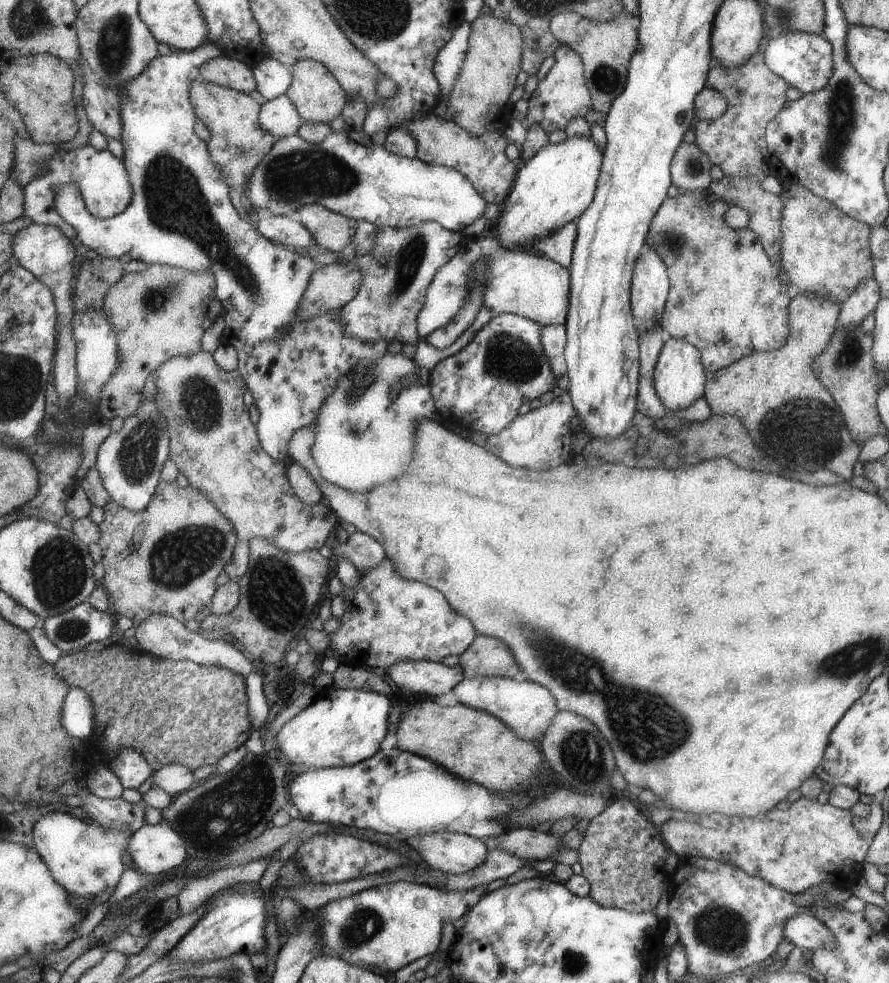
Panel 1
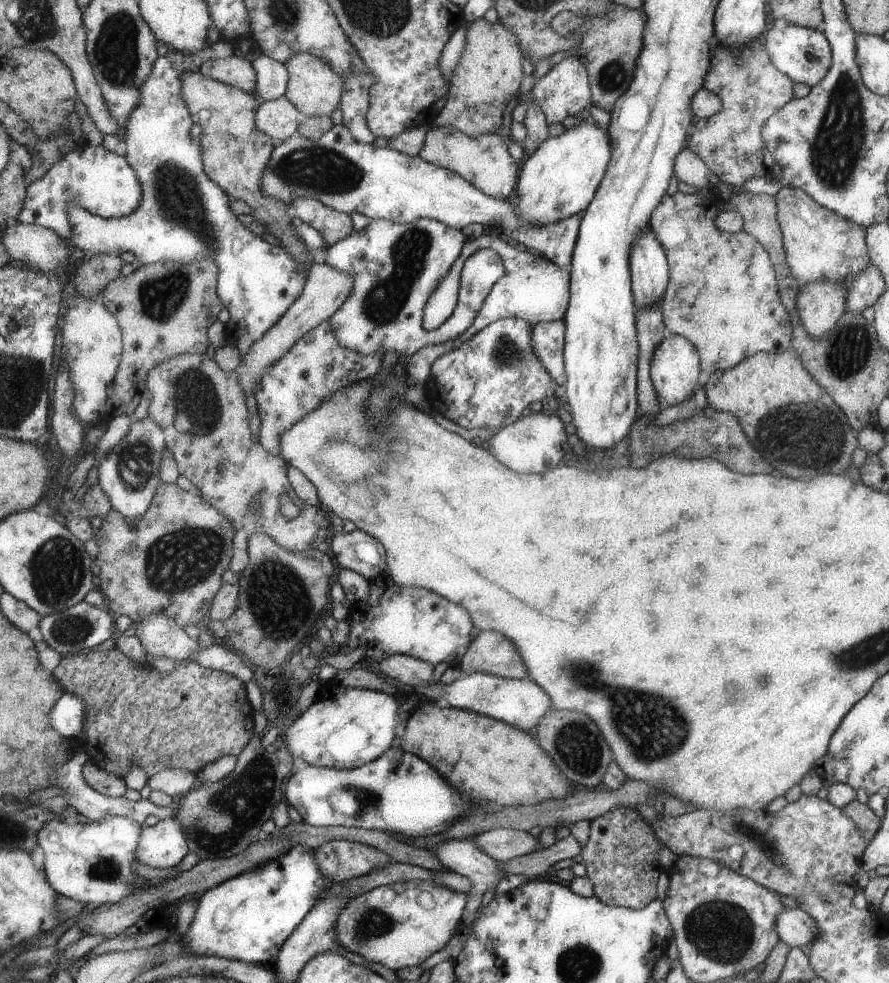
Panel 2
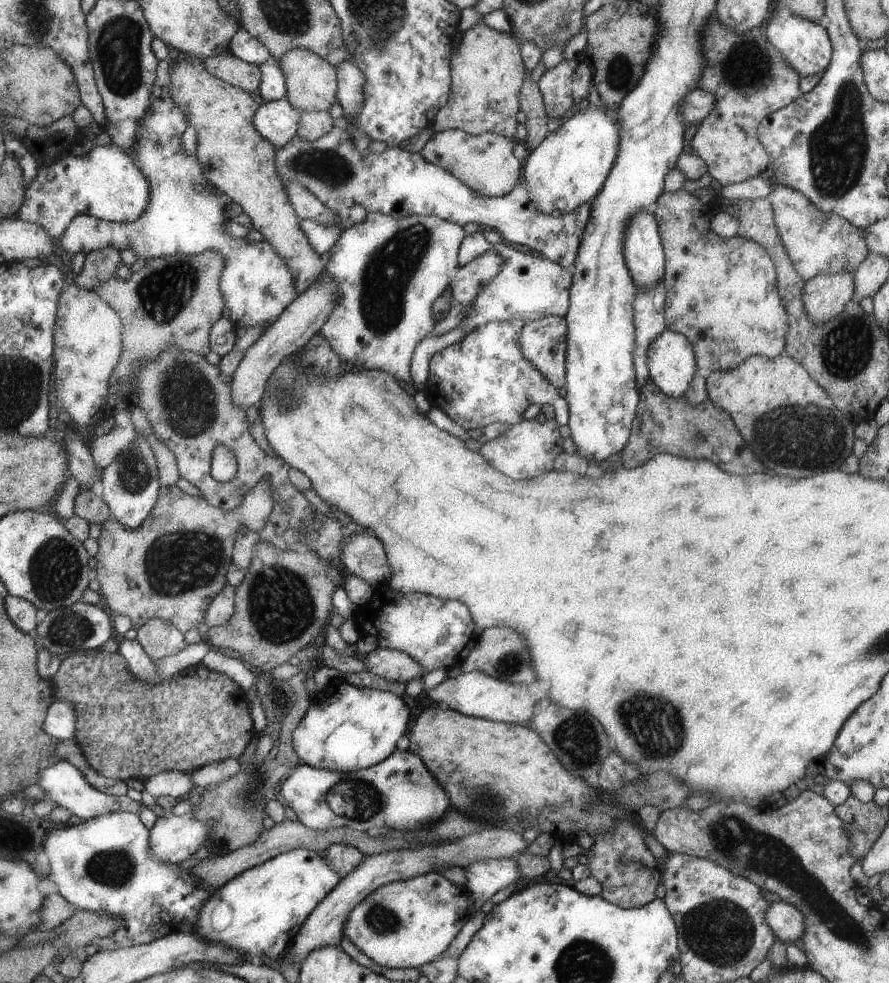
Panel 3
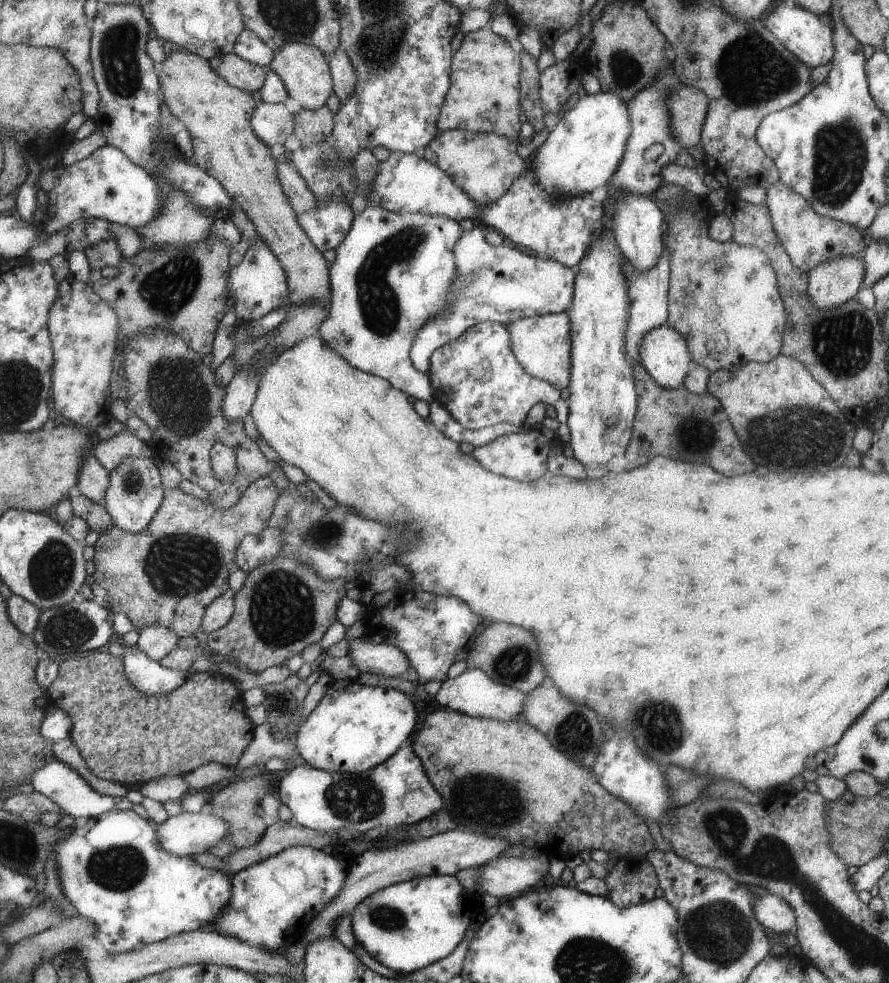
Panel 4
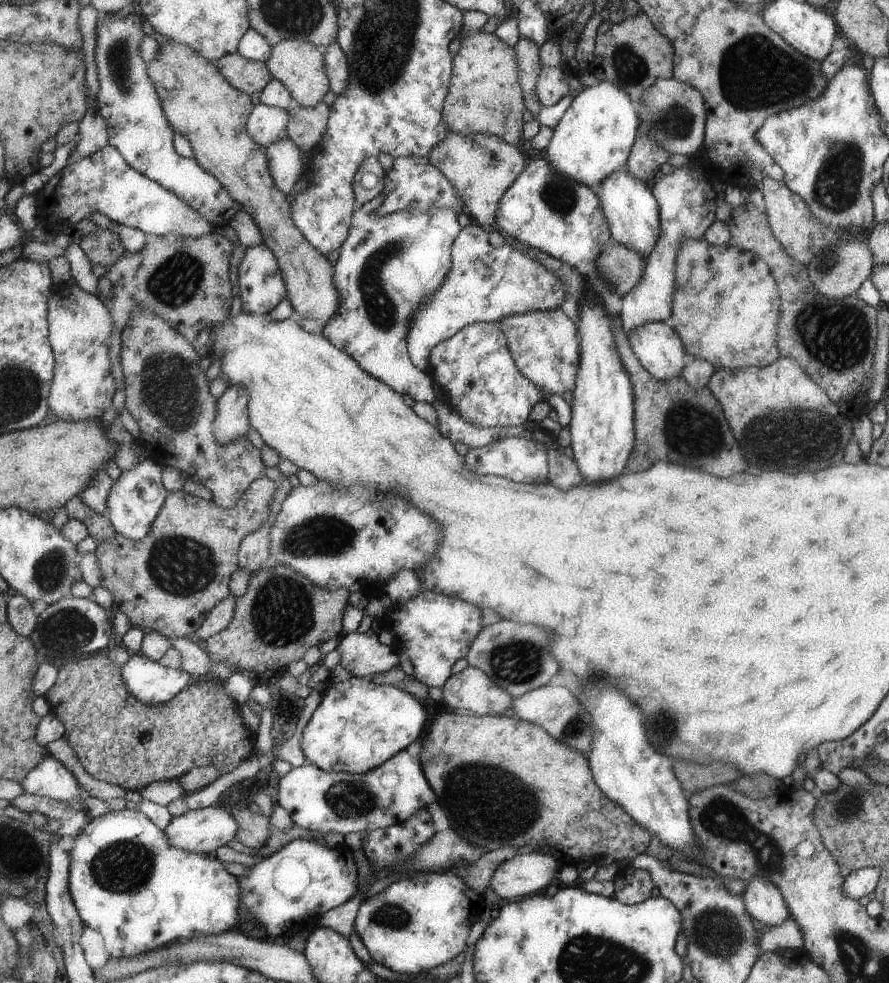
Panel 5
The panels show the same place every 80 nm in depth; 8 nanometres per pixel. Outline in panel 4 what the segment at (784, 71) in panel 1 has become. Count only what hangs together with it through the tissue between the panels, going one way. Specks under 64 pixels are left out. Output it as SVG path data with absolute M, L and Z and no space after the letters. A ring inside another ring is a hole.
M782 2L769 10L769 14L765 14L765 28L811 70L830 62L835 55L832 44L833 28L822 24L820 17L821 15L809 12L801 6Z

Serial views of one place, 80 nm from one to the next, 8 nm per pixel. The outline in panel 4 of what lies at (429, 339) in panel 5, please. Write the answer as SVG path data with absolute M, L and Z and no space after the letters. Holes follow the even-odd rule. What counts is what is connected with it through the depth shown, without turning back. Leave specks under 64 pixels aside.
M473 225L471 230L463 233L452 252L455 254L456 276L453 278L452 285L447 288L449 306L444 312L439 312L433 320L421 324L421 329L416 333L415 342L409 352L412 365L415 366L417 372L428 373L432 353L438 347L456 340L457 336L462 335L475 324L490 321L507 326L513 323L513 320L521 318L564 312L565 306L572 301L575 277L570 267L567 268L556 261L540 256L536 258L527 256L509 246L490 246L477 225Z

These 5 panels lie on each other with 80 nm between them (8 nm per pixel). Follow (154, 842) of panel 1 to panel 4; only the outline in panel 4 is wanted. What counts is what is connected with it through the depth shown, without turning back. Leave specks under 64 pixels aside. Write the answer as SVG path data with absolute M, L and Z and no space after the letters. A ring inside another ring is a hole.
M204 810L198 813L177 813L156 825L159 846L178 857L191 857L205 852L223 841L228 824Z

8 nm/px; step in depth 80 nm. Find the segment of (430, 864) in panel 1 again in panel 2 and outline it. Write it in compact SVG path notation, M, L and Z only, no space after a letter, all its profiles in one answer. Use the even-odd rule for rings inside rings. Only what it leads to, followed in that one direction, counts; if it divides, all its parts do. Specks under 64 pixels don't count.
M472 838L466 839L447 839L440 842L437 847L429 849L437 860L449 871L466 876L471 881L471 888L467 892L467 904L461 912L460 927L469 926L475 919L475 914L480 906L480 900L487 888L495 888L502 878L497 871L497 862L493 857L487 856L479 847L472 842Z

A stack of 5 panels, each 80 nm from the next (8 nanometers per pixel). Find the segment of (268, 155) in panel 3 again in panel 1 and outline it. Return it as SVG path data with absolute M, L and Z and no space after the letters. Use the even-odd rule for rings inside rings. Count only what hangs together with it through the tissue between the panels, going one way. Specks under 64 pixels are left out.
M195 79L189 96L196 111L196 118L199 118L210 132L209 140L206 141L210 159L226 184L235 188L238 198L239 192L247 190L248 176L253 167L268 154L277 137L260 127L260 105L248 94Z

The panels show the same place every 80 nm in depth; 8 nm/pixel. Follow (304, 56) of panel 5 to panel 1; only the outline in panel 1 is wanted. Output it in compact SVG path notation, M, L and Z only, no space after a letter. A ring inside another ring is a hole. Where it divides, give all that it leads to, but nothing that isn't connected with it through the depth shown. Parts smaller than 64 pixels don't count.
M311 59L300 60L292 66L292 81L284 95L295 105L302 120L312 123L329 125L341 108L346 106L346 92L339 81L324 64Z

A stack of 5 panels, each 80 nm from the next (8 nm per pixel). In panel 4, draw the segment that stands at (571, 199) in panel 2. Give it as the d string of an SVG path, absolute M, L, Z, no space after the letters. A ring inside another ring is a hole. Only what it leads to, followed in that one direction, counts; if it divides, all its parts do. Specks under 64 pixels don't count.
M609 90L583 93L537 148L531 160L537 185L545 188L547 194L565 196L591 193L594 188L607 185L624 158L632 134L632 116L626 104L623 98Z

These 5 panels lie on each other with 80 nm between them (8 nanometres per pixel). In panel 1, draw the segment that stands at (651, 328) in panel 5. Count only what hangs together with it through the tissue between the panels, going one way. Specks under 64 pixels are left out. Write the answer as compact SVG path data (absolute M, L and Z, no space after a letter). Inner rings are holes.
M666 336L656 360L653 376L656 395L669 411L682 411L691 407L697 399L704 396L707 384L707 372L700 351L689 341L679 337Z

